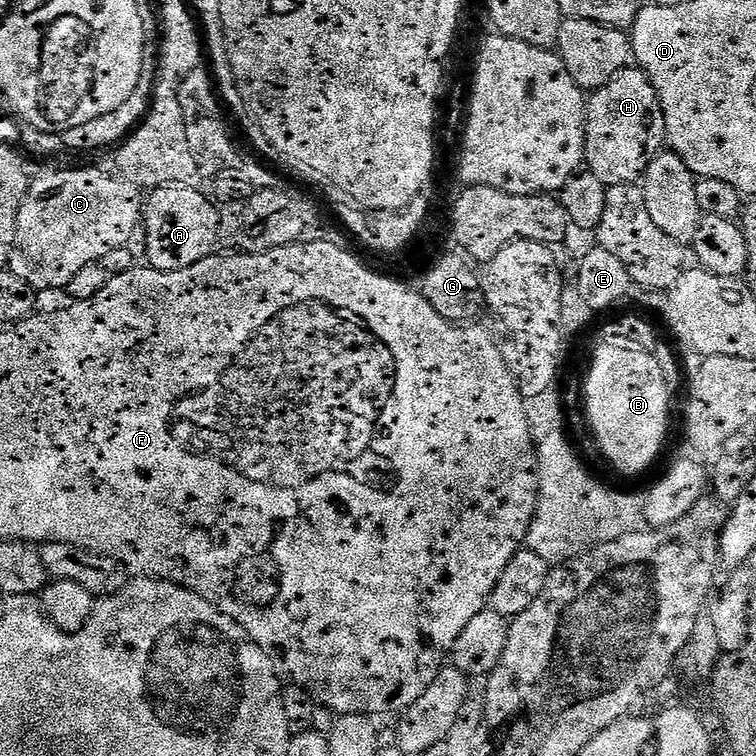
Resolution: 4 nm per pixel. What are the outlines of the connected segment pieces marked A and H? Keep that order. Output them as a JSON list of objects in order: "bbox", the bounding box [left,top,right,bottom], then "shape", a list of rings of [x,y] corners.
[{"bbox":[142,184,220,272],"shape":[[[163,184],[160,188],[151,189],[147,193],[146,199],[142,204],[142,236],[144,232],[144,252],[148,255],[148,260],[146,260],[147,267],[153,268],[154,270],[162,270],[163,272],[173,272],[174,270],[186,270],[190,266],[194,266],[198,262],[202,262],[206,257],[213,255],[217,251],[216,239],[220,236],[220,212],[215,203],[209,197],[204,197],[202,193],[199,192],[199,187],[193,186],[191,184]]]},{"bbox":[584,66,666,185],"shape":[[[639,66],[624,68],[587,97],[584,164],[606,185],[634,184],[666,144],[666,122],[658,94]]]}]

